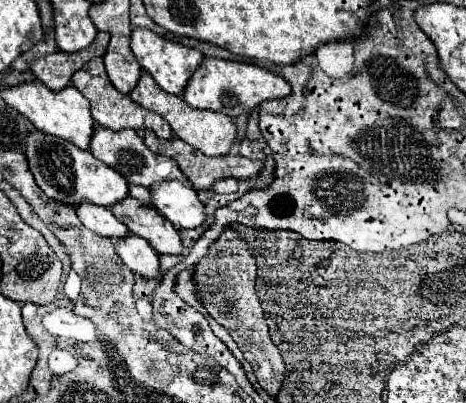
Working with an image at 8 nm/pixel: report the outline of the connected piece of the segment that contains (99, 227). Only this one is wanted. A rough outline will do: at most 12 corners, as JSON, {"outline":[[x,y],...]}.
{"outline":[[80,204],[80,222],[108,238],[122,238],[128,228],[98,204]]}

